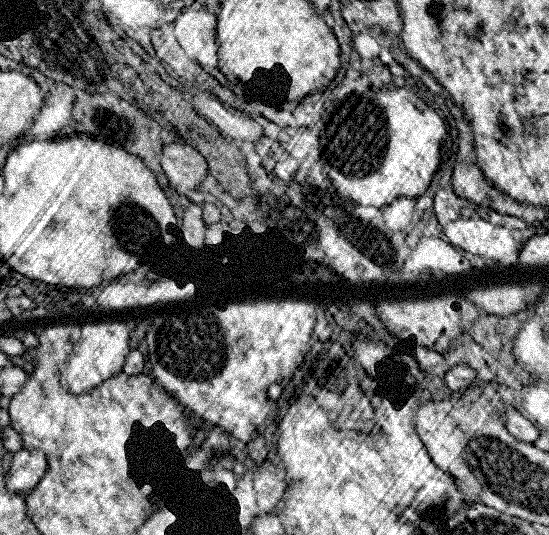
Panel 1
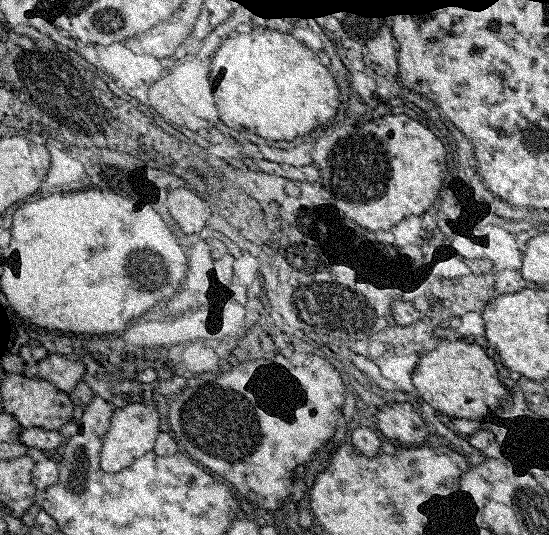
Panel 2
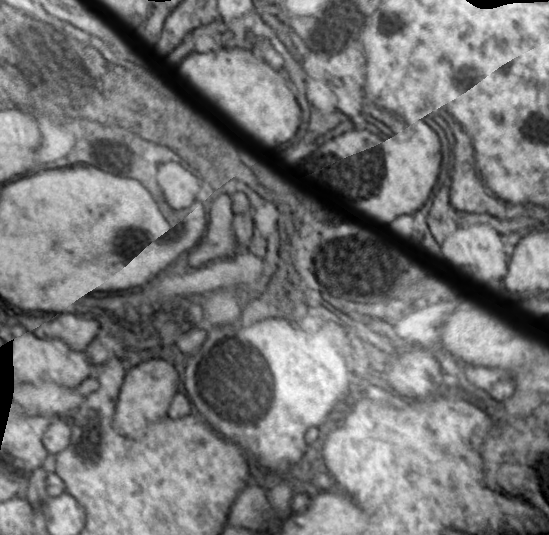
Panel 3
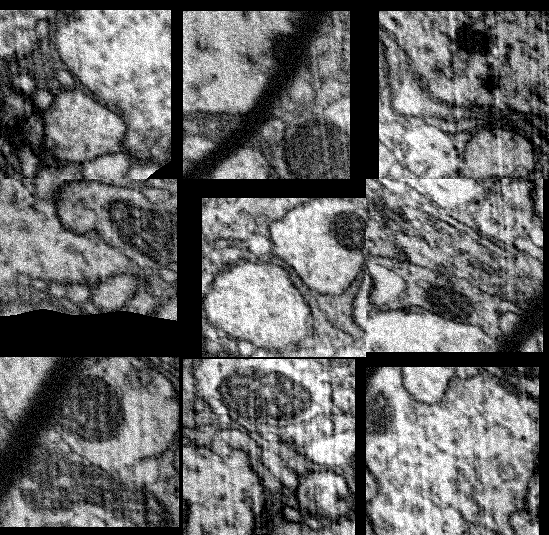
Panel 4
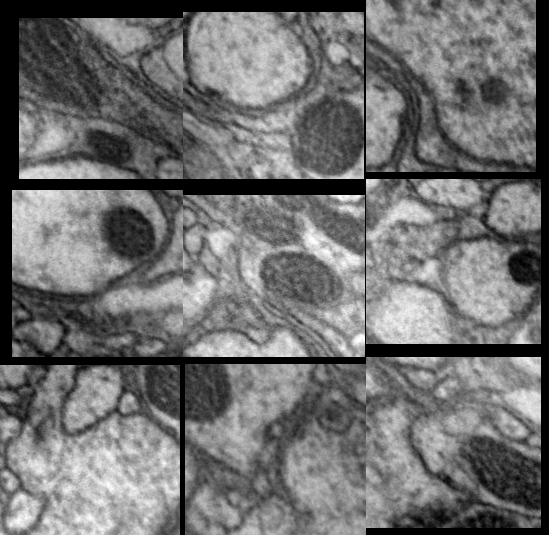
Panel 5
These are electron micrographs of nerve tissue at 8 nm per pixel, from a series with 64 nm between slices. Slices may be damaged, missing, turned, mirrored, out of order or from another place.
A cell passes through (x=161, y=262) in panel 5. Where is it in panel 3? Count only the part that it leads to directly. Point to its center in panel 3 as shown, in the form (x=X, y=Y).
(x=220, y=239)

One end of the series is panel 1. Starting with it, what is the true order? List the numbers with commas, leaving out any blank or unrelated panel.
1, 5, 2, 3, 4

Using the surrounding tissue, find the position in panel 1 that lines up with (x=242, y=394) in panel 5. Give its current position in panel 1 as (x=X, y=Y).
(x=242, y=355)

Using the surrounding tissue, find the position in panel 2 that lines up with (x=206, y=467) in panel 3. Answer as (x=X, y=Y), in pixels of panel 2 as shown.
(x=198, y=499)

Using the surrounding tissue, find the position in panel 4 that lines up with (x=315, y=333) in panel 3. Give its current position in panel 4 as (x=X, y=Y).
(x=227, y=455)

